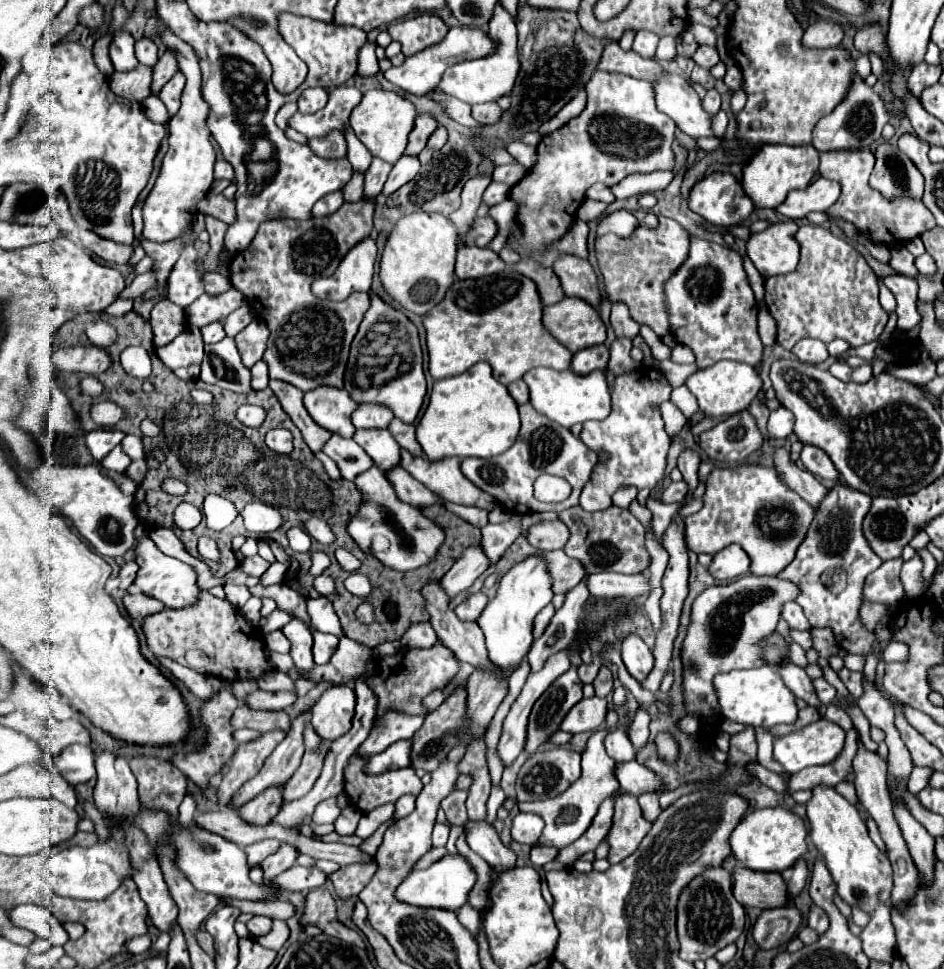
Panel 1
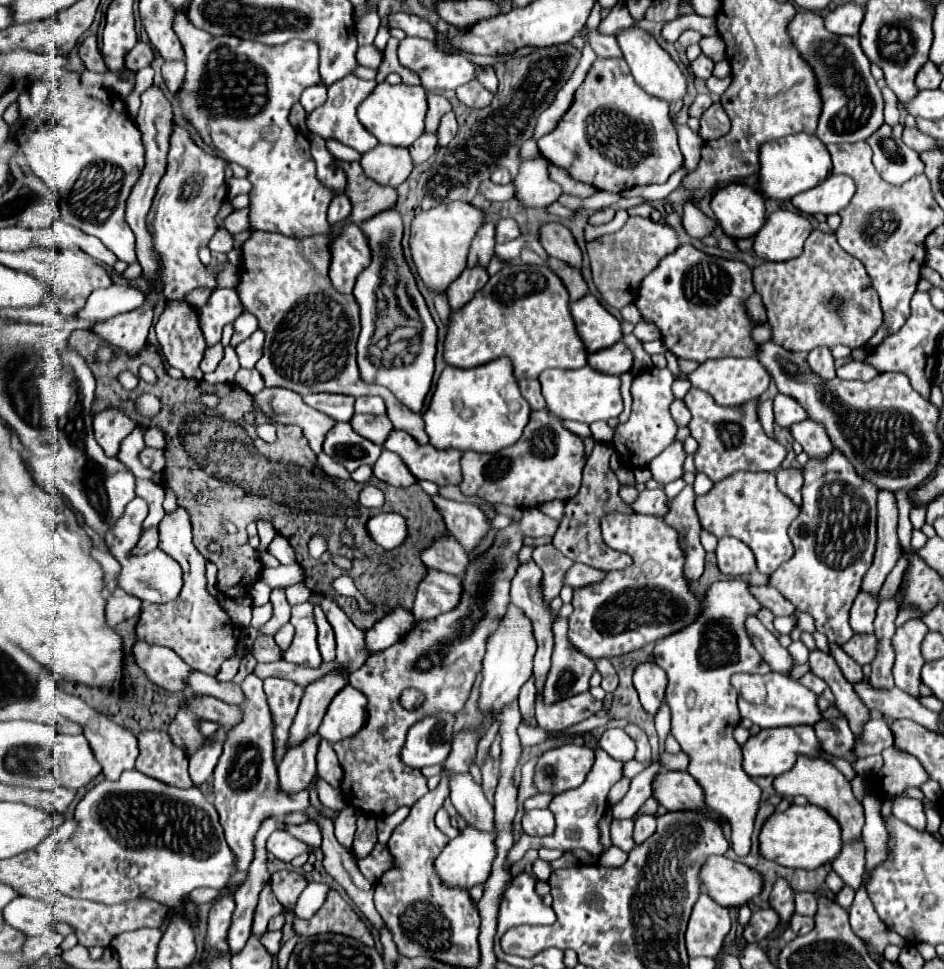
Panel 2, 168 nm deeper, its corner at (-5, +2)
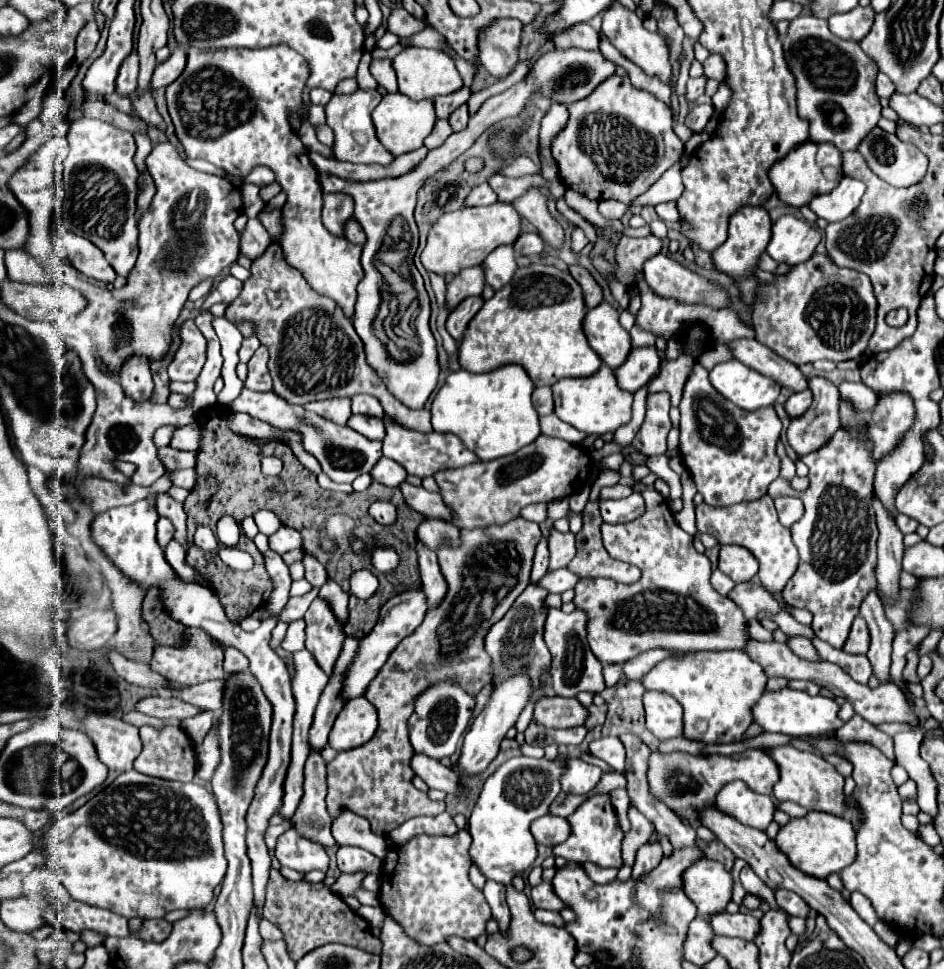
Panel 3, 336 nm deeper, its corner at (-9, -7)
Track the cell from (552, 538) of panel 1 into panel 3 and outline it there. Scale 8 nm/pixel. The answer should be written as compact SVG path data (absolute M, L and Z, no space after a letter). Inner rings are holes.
M522 517L512 519L508 525L496 525L496 529L462 529L460 531L462 545L442 545L438 549L438 563L444 573L444 579L448 581L448 597L440 609L430 609L420 623L420 627L408 635L400 645L390 653L388 663L380 669L372 685L366 689L366 699L378 709L378 731L368 745L360 745L360 749L348 749L344 753L338 753L336 759L328 765L328 811L332 817L340 813L340 809L348 809L356 815L368 817L372 831L376 835L386 835L388 831L400 827L404 821L418 817L418 815L438 815L444 811L444 801L432 801L426 793L418 791L412 783L414 769L410 765L414 749L408 741L408 719L414 709L416 697L420 697L426 689L430 689L434 683L442 681L454 681L460 689L464 689L468 695L476 697L484 685L492 683L492 659L484 649L484 639L494 623L498 623L516 597L526 589L530 583L530 561L534 557L534 549L542 539L542 531L536 523L526 521Z

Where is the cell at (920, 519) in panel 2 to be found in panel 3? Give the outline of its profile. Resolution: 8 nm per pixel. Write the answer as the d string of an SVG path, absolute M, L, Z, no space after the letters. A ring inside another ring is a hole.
M898 515L898 517L896 517L896 525L898 525L898 529L902 531L902 535L908 535L908 533L914 533L920 523L918 523L916 519L908 517L908 515Z

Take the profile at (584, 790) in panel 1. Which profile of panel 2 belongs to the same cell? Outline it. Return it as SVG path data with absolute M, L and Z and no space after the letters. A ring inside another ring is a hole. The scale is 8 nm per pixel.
M596 748L596 760L594 760L594 766L588 772L584 784L580 784L576 790L566 790L566 792L558 794L550 802L550 810L554 814L558 814L554 834L544 836L544 838L536 838L524 833L520 840L512 846L512 852L508 852L508 868L512 868L530 848L556 848L562 852L568 852L572 848L582 848L598 858L604 852L604 846L600 842L598 822L608 810L608 792L620 778L622 778L622 762L608 756L602 748Z

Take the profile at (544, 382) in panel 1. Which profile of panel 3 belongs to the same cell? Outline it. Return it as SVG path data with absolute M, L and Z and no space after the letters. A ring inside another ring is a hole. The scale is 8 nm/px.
M602 365L594 375L580 377L580 379L560 379L552 385L554 395L554 413L588 435L604 435L614 433L620 425L630 421L630 407L632 407L632 393L620 389L616 385L614 371L608 365Z

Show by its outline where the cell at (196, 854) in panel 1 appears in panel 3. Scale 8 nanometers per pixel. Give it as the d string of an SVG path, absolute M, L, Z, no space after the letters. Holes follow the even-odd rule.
M134 769L124 771L78 811L54 821L46 835L46 865L56 869L72 899L120 913L126 919L152 919L164 917L174 909L206 907L214 897L214 887L226 877L218 815L214 797L198 783L164 781Z

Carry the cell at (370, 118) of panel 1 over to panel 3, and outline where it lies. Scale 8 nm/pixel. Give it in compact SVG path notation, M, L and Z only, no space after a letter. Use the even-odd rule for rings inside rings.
M386 93L382 97L382 101L378 103L378 107L374 109L372 121L374 121L374 127L376 127L376 137L380 139L380 143L390 153L394 153L394 155L408 153L408 151L414 151L414 149L422 147L424 137L432 131L432 127L436 123L434 103L432 103L432 99L412 101L404 93Z

